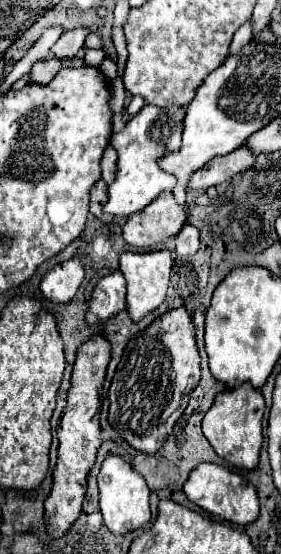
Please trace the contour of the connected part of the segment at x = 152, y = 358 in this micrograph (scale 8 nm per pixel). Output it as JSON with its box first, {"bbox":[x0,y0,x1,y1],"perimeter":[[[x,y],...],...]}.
{"bbox":[109,307,199,455],"perimeter":[[[179,307],[153,321],[127,343],[109,387],[109,425],[133,449],[145,455],[157,453],[185,411],[189,393],[197,387],[199,379],[195,327],[189,313]]]}

